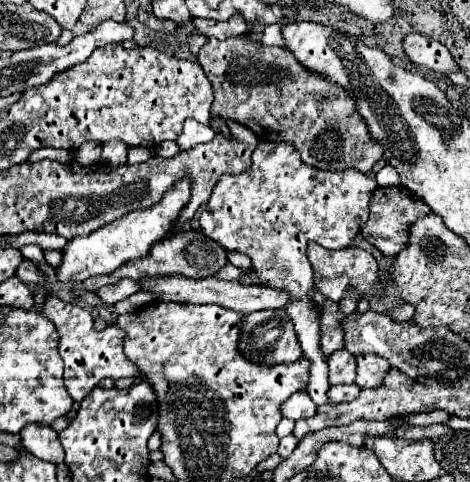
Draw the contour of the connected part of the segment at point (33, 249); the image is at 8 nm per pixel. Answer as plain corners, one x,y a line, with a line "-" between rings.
22,246
20,252
24,254
26,260
34,260
36,264
42,264
42,262
44,262
44,252
42,252
42,248
38,248
38,246

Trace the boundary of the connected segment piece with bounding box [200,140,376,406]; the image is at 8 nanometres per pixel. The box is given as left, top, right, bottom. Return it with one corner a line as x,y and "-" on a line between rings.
260,140
252,154
250,170
246,170
246,174
224,174
224,178
218,180
206,208
200,214
200,228
208,238
216,240
226,250
236,250
252,258
252,268
260,278
260,284
290,290
290,304
286,306
286,312
294,322
294,330
298,334
298,342
302,346
304,356
312,362
310,382
306,386
306,392
318,406
326,404
328,400
326,390
330,384
328,384
328,364
320,350
320,334
318,334
320,324
314,310
316,302
312,294
314,276
312,276
312,266
306,258
306,246
308,242
316,242
328,250
346,248
360,232
362,224
368,220
368,200
374,190
376,190
376,180
368,178
358,170
346,170
340,174
316,170
302,162
294,144

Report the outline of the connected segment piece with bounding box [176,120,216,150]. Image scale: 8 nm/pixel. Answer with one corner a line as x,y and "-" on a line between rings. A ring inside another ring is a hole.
194,120
184,122
184,130
182,132
184,134
176,140
178,144
182,144
182,150
184,148
188,150
188,148
192,148
192,146
196,146
200,142
210,142
216,136
216,132
212,130
212,126
204,126
204,124
194,122

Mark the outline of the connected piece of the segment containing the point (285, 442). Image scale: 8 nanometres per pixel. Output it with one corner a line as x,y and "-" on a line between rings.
286,436
286,438
280,438
280,448
278,448
278,454
282,456
282,458
288,458
290,454
292,454
292,450
296,448
296,444
298,444
298,438
296,436

